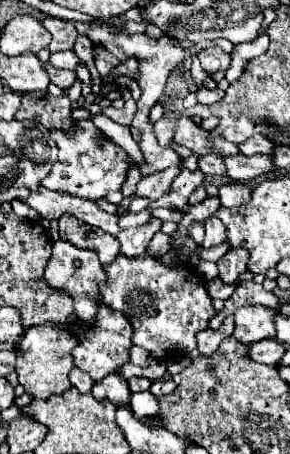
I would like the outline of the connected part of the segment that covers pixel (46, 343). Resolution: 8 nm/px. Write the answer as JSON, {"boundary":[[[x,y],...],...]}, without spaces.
{"boundary":[[[44,324],[44,326],[36,326],[36,328],[28,328],[24,332],[24,338],[16,350],[16,374],[20,384],[24,386],[24,390],[34,396],[34,398],[42,398],[48,400],[54,394],[62,394],[70,388],[68,382],[68,372],[72,370],[72,356],[70,350],[78,344],[78,336],[74,332],[68,332],[60,326],[52,326],[52,324]]]}

